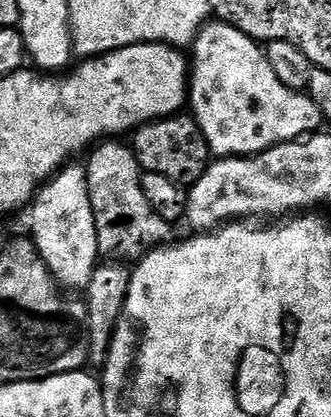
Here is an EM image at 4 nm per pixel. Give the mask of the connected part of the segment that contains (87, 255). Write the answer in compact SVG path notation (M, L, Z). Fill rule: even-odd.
M66 165L62 167L37 192L31 204L31 212L33 211L33 232L31 232L31 238L33 244L39 249L39 253L47 265L47 269L51 272L54 279L57 280L58 284L70 292L77 293L84 289L91 281L91 277L99 265L99 252L97 250L95 213L91 209L91 193L87 185L87 173L84 166L73 166Z

